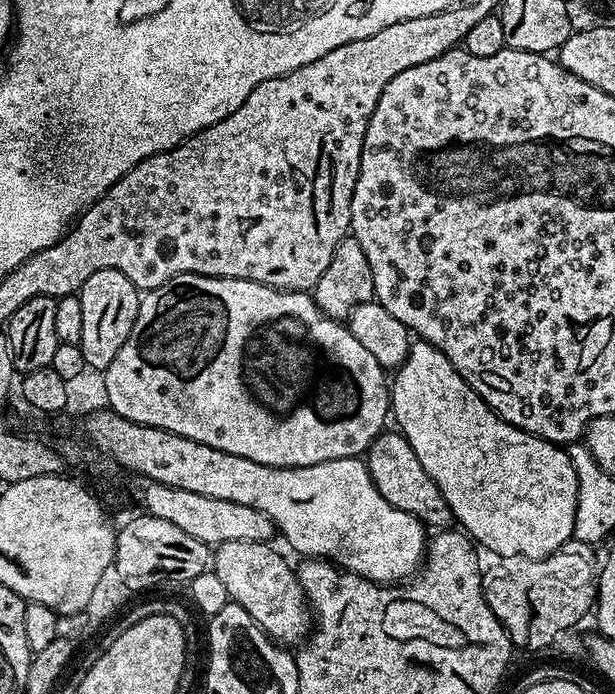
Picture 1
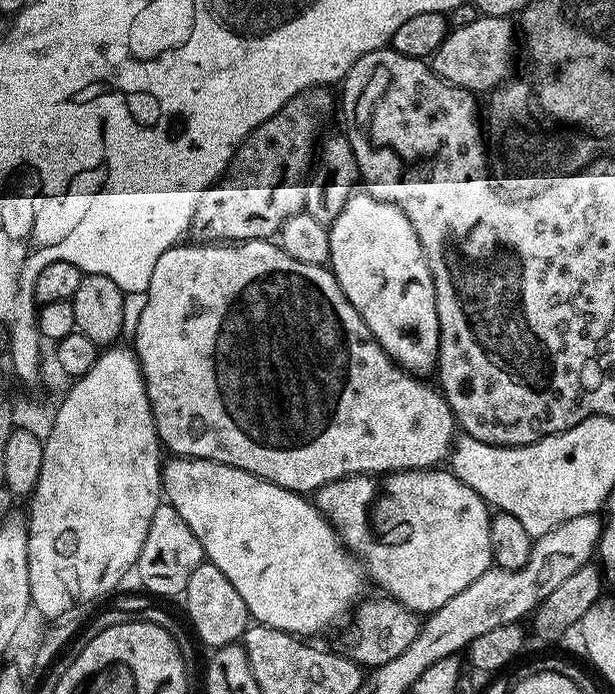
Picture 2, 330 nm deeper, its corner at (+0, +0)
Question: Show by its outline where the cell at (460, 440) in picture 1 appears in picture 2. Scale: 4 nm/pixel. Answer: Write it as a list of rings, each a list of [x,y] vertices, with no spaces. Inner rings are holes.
[[[353,194],[328,228],[328,237],[330,270],[382,350],[417,378],[428,378],[431,372],[433,375],[440,362],[434,282],[418,234],[414,234],[406,214],[384,200]]]

